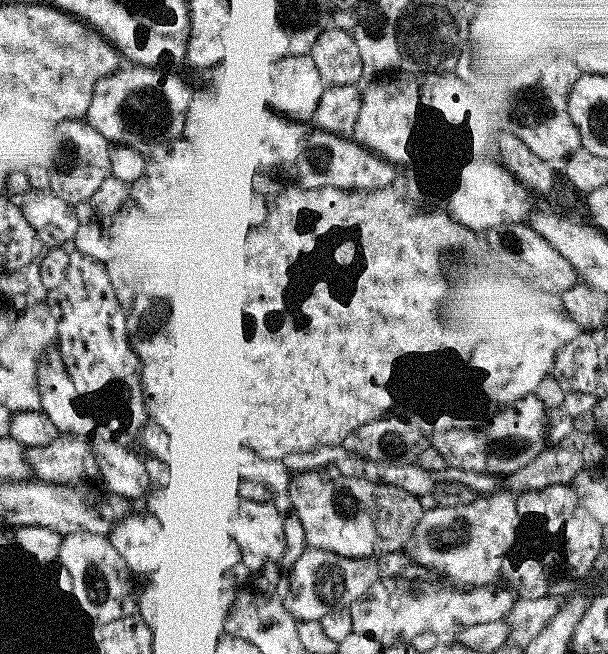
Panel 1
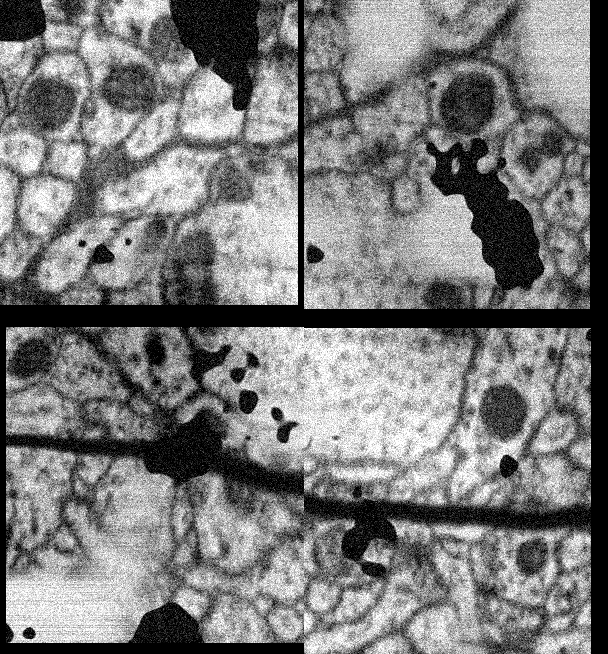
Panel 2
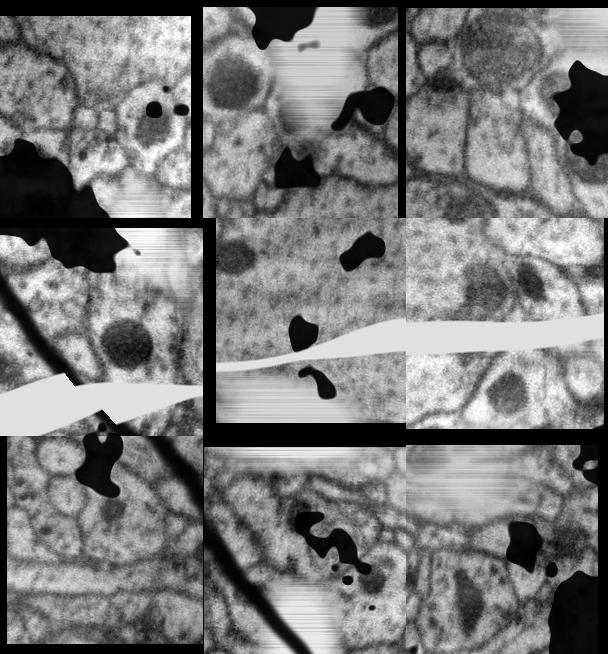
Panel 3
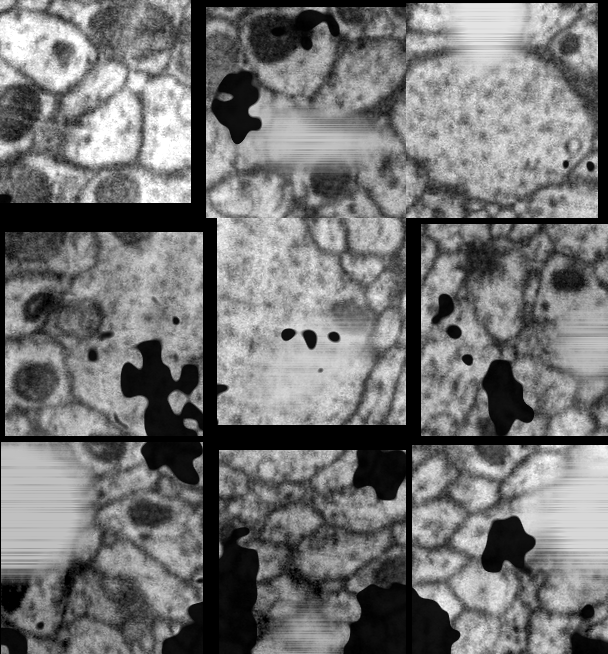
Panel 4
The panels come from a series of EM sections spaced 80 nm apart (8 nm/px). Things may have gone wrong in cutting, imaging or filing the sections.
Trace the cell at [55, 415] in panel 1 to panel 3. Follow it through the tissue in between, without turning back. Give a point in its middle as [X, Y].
[74, 348]

